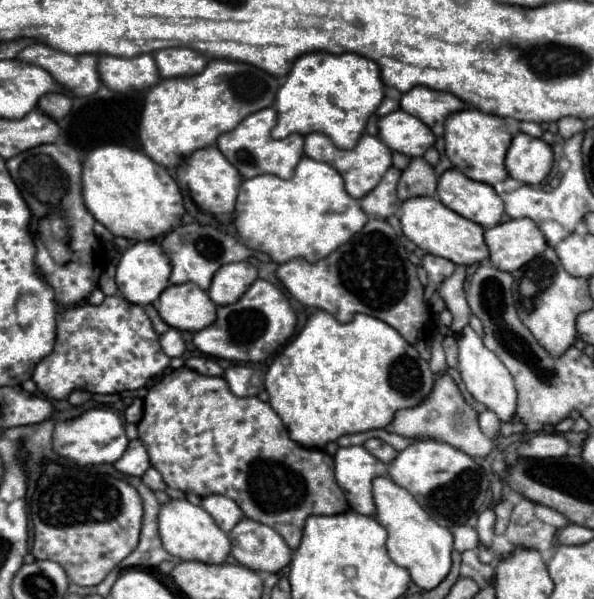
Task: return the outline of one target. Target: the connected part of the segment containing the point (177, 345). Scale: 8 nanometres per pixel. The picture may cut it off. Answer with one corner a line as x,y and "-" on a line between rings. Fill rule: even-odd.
169,328
169,330
161,336
161,346
163,346
163,350
165,350
165,354
167,354
169,358
181,356
181,354
185,352
185,342
183,342
183,338
181,338
181,334
179,334
177,328

